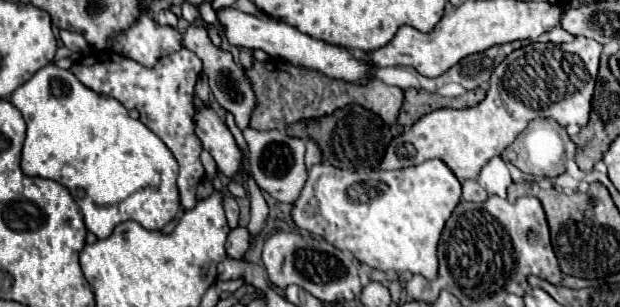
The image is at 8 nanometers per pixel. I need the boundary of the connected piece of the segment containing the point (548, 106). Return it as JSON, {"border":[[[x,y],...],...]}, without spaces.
{"border":[[[577,36],[571,44],[529,44],[511,52],[495,68],[497,76],[491,75],[489,92],[481,104],[461,110],[441,108],[423,116],[409,132],[391,140],[383,158],[383,170],[397,170],[413,166],[413,162],[421,164],[439,158],[459,180],[475,180],[481,168],[493,156],[499,156],[517,138],[521,126],[527,126],[533,118],[553,118],[561,126],[585,126],[591,112],[599,56],[601,44],[585,36]]]}

